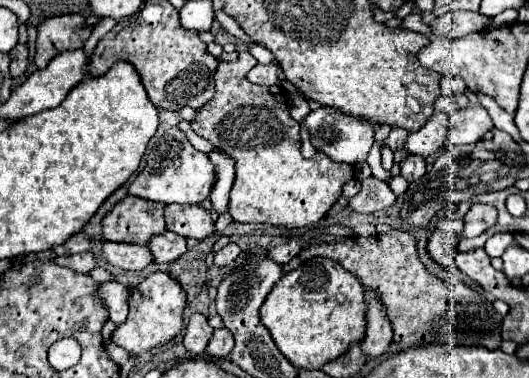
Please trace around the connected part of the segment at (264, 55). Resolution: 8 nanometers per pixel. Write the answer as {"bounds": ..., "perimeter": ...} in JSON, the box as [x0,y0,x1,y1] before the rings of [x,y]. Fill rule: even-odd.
{"bounds":[249,44,275,64],"perimeter":[[[251,44],[249,52],[257,58],[259,64],[275,64],[275,56],[267,48],[261,48],[259,44]]]}

